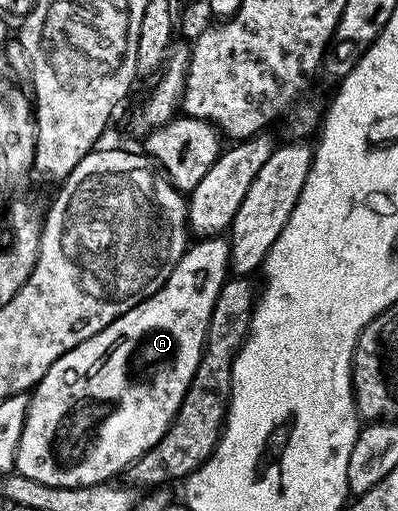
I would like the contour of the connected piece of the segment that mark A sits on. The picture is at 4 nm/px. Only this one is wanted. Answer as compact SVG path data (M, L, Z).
M226 237L204 238L188 245L183 253L183 259L173 268L167 283L155 293L152 298L147 298L141 304L137 304L129 312L122 314L117 320L113 320L101 332L97 332L89 340L77 344L61 360L57 360L45 372L45 376L37 383L35 389L30 391L29 397L31 403L25 416L25 428L21 432L21 444L17 448L18 473L29 476L46 486L56 486L57 488L77 488L78 486L92 486L98 482L111 482L114 474L122 475L132 462L136 462L142 454L169 428L169 424L175 419L176 412L181 408L185 400L185 392L191 387L191 381L195 378L195 373L199 367L199 362L203 358L203 345L207 342L207 329L209 328L209 316L213 312L213 304L219 295L219 289L229 277L229 259L231 257L231 248Z

